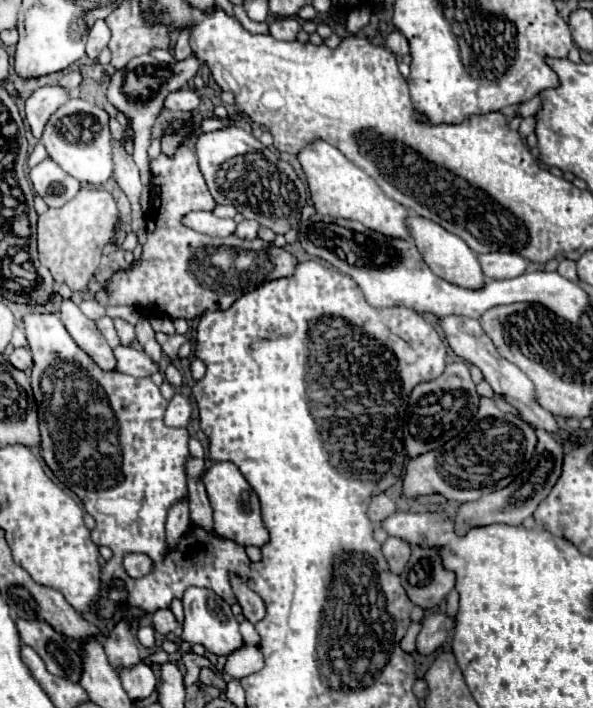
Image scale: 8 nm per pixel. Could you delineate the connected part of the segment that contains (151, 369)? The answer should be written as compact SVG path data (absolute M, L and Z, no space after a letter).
M119 346L113 350L117 358L117 372L129 376L151 376L159 372L159 364L153 362L143 350L133 346Z

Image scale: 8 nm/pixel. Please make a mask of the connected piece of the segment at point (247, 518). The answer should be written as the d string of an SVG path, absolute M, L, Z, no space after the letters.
M215 462L205 478L205 488L207 496L213 508L213 528L219 536L229 538L241 546L265 546L269 542L269 532L261 520L261 510L259 510L259 498L249 486L249 482L243 478L239 468L233 462Z

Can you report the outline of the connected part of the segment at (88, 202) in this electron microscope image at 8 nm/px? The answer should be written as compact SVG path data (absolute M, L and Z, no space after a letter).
M81 188L79 194L61 208L49 208L39 216L37 244L39 260L53 274L55 282L67 284L71 290L83 290L93 278L101 252L115 230L115 216L119 216L113 196L105 190Z

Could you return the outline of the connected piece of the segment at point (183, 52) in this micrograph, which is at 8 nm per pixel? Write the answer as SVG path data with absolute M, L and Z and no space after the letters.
M185 26L183 32L179 34L179 40L177 40L177 44L175 44L175 58L177 58L177 60L185 60L185 58L191 54L189 34L191 34L191 26Z

